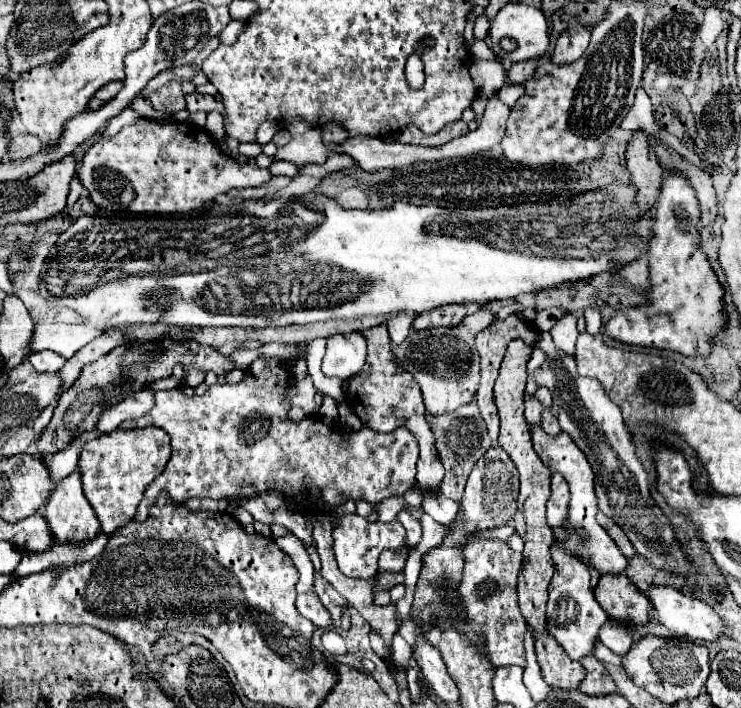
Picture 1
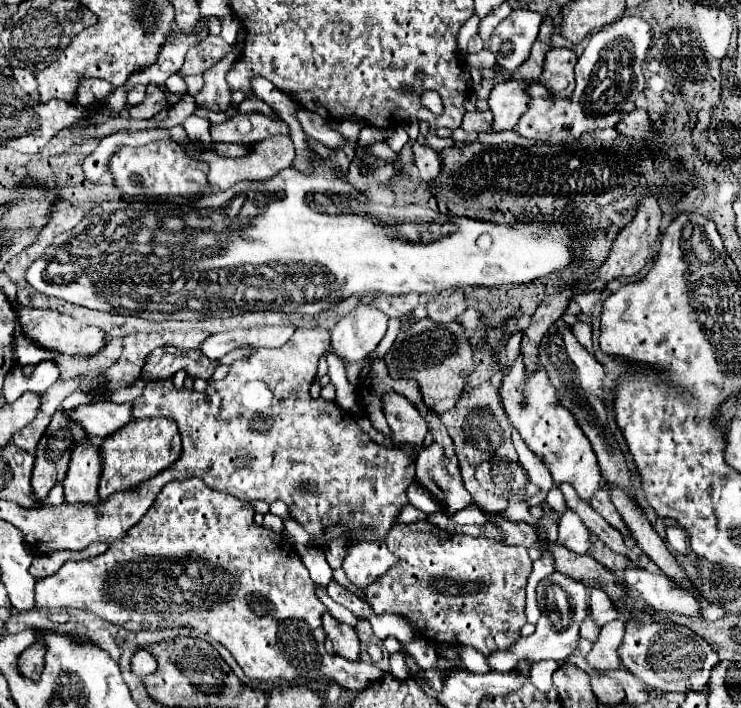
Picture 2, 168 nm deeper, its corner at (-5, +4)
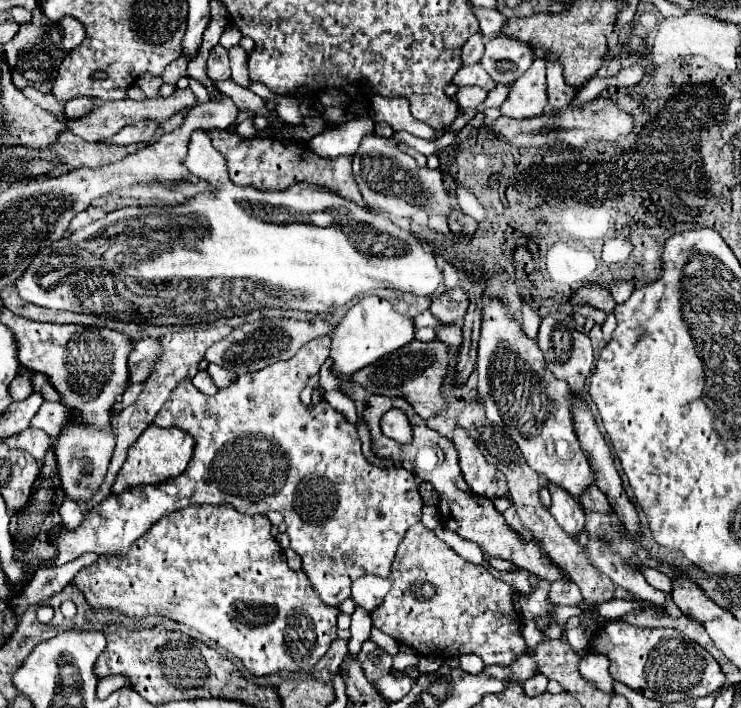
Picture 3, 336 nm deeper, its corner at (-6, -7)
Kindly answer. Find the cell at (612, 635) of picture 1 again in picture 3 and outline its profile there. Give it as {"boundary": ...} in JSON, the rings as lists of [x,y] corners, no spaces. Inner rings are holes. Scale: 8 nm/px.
{"boundary":[[[586,654],[579,663],[579,672],[589,681],[596,682],[596,688],[610,692],[612,690],[612,678],[609,673],[609,662],[606,656]]]}

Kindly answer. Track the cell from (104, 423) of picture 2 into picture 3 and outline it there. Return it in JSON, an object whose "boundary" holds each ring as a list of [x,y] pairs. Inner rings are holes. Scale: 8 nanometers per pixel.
{"boundary":[[[44,402],[36,412],[36,416],[30,420],[30,426],[44,430],[48,436],[56,440],[58,432],[62,432],[66,422],[68,422],[68,408],[64,408],[62,402]]]}

